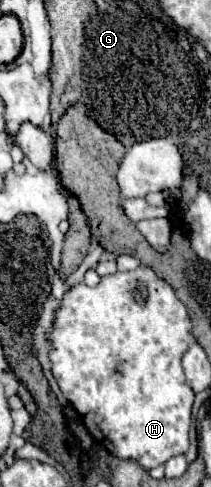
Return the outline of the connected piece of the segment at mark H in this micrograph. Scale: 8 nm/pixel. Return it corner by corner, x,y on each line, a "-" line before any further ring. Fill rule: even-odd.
138,266
132,272
102,276
100,284
92,288
86,284
76,284
64,294
60,308
54,314
54,324
46,334
50,342
48,358
52,364
52,374
64,398
84,418
90,434
102,442
112,456
120,460
136,460
142,468
152,470
158,464
168,462
172,456
188,450
194,392
186,384
180,360
194,342
190,328
192,324
184,304
148,266
-
138,282
148,286
146,304
138,304
134,300
134,288

